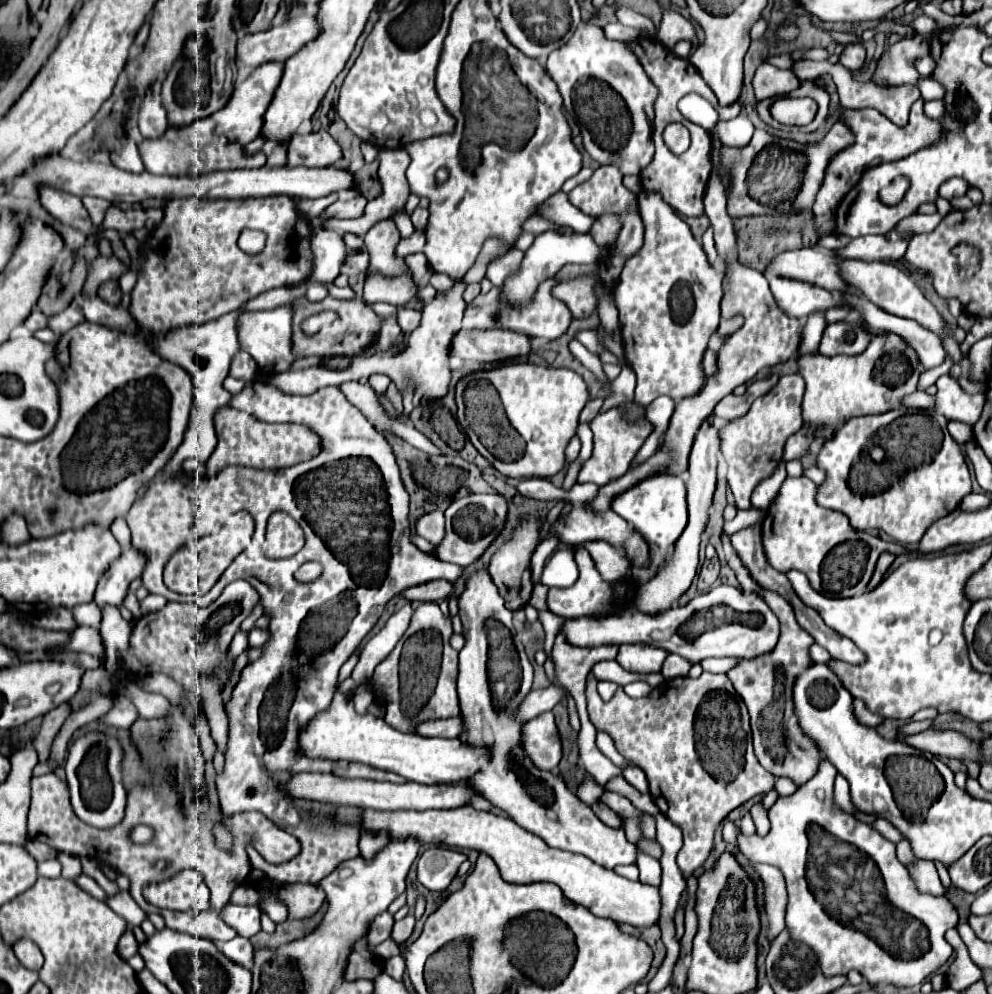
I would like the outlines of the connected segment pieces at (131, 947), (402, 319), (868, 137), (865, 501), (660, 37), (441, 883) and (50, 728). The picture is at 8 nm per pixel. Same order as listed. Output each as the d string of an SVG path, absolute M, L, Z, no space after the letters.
M127 927L127 933L121 935L121 939L119 939L117 951L119 951L119 955L121 955L123 959L131 959L131 957L137 953L137 947L139 947L139 943L137 943L133 931Z
M399 309L397 311L397 323L399 323L403 333L411 333L411 331L415 331L419 327L421 313L413 311L413 309Z
M922 98L912 105L911 117L905 127L897 127L895 123L891 123L887 117L883 117L875 109L843 109L839 119L855 133L855 143L853 143L853 147L845 147L845 151L833 155L833 161L829 161L829 167L825 169L825 179L815 195L813 213L815 215L833 213L837 209L837 205L841 203L841 199L845 197L845 193L859 181L859 177L863 175L865 169L903 159L907 155L919 151L921 147L933 145L941 135L941 123L927 119L923 107L924 100Z
M899 407L893 411L885 411L881 415L863 415L863 417L849 419L847 423L843 423L835 431L833 439L823 443L817 455L817 467L825 471L825 481L817 487L817 495L815 495L821 507L845 513L857 531L883 529L889 537L893 537L897 543L903 543L903 545L919 543L923 533L929 529L929 525L933 525L937 519L951 513L951 501L959 503L972 491L971 475L965 457L961 455L959 445L953 441L947 429L943 429L945 439L933 463L925 463L925 467L899 471L895 483L889 489L875 495L857 495L849 489L845 481L849 477L851 465L859 459L861 451L867 451L872 460L877 463L885 461L885 451L881 447L867 447L867 441L871 439L871 435L879 427L885 427L887 423L905 415L906 412L913 414L913 408L908 408L906 411L905 407Z
M665 9L663 11L661 27L657 31L657 41L663 43L667 49L673 49L675 43L681 41L681 39L691 41L693 43L693 49L697 47L697 37L695 37L693 25L685 17L681 17L679 13Z
M427 849L417 861L417 881L431 891L445 891L467 857L451 849Z
M69 701L61 703L59 707L55 707L53 711L49 711L45 717L43 717L43 725L41 725L41 731L33 743L33 747L39 751L39 761L45 761L49 757L49 749L51 749L51 743L55 739L55 735L59 733L61 725L65 723L65 719L69 717Z

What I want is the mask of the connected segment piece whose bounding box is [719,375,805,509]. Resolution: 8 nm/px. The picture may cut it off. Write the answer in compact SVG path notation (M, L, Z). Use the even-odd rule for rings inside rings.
M783 375L775 383L773 391L761 395L761 399L755 399L745 415L741 419L733 419L733 423L719 425L721 431L721 453L727 461L727 483L735 495L735 503L739 509L751 507L751 493L763 481L769 477L777 463L783 457L783 445L789 435L797 433L803 425L801 419L801 399L805 393L805 381L801 375Z

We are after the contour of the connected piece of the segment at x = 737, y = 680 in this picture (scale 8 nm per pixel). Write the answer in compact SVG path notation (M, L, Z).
M731 551L731 555L729 555L729 567L735 571L735 575L741 583L741 589L745 593L757 591L759 595L765 597L767 605L773 609L773 613L781 621L781 637L779 637L777 647L771 653L767 653L763 657L749 659L749 661L739 661L727 673L727 677L733 683L733 689L737 691L737 695L741 695L743 703L749 709L753 747L755 747L755 755L757 755L759 763L775 777L789 777L797 785L803 785L805 781L809 781L817 773L817 767L823 759L823 753L817 747L817 743L813 743L813 739L809 739L801 731L801 727L797 723L797 715L793 711L793 683L797 681L797 675L801 675L801 671L807 671L813 665L813 659L809 657L809 647L815 641L809 639L809 635L805 635L805 631L799 627L791 605L781 595L761 589L749 577L749 571L743 567L743 563L735 551Z

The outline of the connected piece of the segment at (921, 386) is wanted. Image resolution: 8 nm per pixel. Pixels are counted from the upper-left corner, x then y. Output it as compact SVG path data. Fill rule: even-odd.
M947 354L947 357L945 358L945 361L938 366L937 368L933 369L925 369L920 374L919 384L918 384L918 390L926 390L931 385L934 385L939 377L944 374L948 374L950 371L950 368L953 365L953 361L949 354Z

